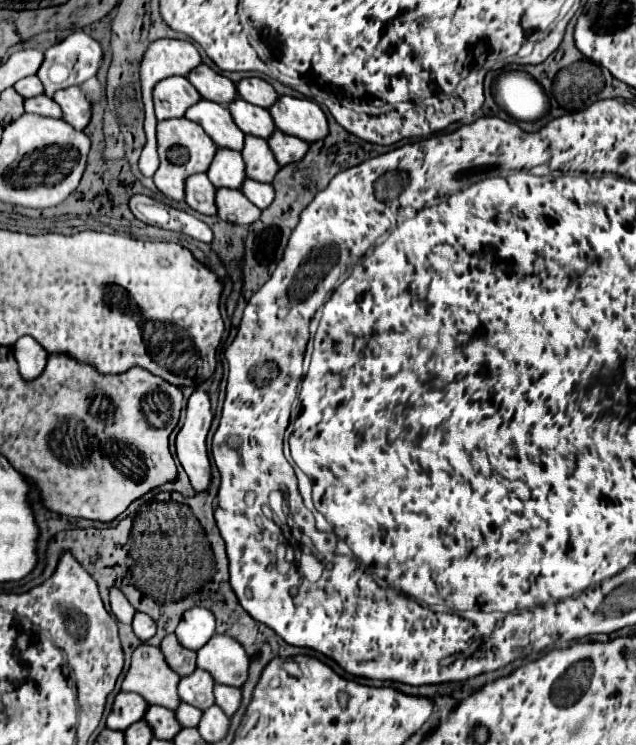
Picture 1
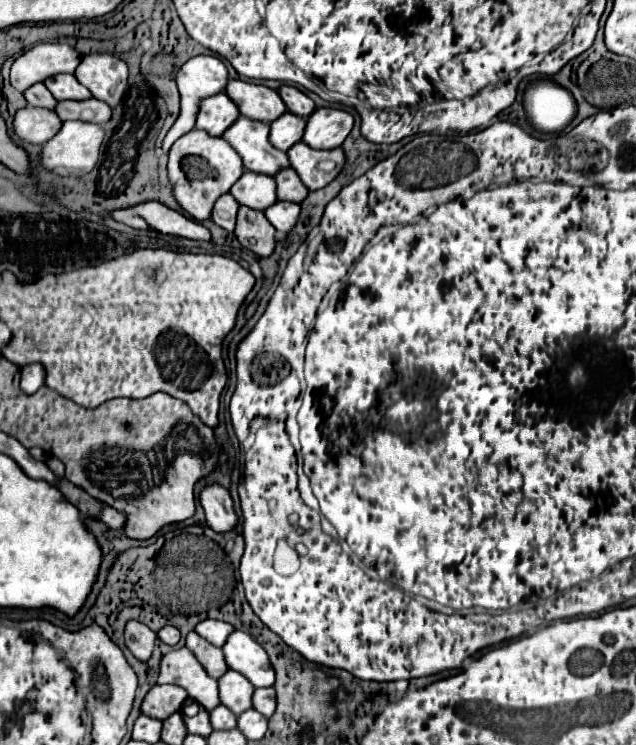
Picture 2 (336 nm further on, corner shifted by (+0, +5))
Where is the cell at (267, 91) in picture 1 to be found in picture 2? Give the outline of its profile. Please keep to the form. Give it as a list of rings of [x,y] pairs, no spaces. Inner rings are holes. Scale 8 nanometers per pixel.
[[[281,86],[279,90],[279,96],[283,98],[283,102],[287,104],[287,110],[289,112],[293,112],[293,114],[297,114],[297,116],[309,116],[311,112],[315,112],[315,102],[307,96],[307,94],[303,94],[299,88],[295,88],[295,86]]]

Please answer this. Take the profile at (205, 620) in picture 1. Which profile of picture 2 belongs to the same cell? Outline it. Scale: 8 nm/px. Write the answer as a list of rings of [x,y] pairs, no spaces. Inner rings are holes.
[[[203,620],[195,626],[195,632],[199,636],[203,636],[207,642],[211,642],[213,646],[221,648],[225,642],[227,642],[227,636],[233,632],[235,628],[227,622],[221,622],[221,620]]]

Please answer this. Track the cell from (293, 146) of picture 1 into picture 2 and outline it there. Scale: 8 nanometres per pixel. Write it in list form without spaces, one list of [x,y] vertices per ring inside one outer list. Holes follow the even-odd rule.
[[[299,142],[299,144],[295,144],[295,146],[293,146],[293,148],[291,148],[291,150],[289,150],[289,152],[287,152],[287,154],[289,154],[289,160],[291,160],[291,166],[293,166],[293,168],[295,168],[295,172],[297,172],[297,174],[299,174],[299,178],[301,178],[301,180],[303,180],[303,182],[305,182],[305,186],[307,186],[307,188],[309,188],[309,190],[319,190],[319,188],[323,188],[323,186],[327,186],[327,184],[329,184],[329,182],[331,182],[331,180],[335,180],[335,176],[337,176],[337,174],[339,174],[339,170],[343,170],[343,164],[345,164],[345,156],[343,156],[343,148],[335,148],[335,150],[313,150],[313,148],[309,148],[309,146],[307,146],[307,144],[303,144],[303,142]],[[323,160],[331,160],[331,162],[335,162],[335,170],[337,170],[337,174],[325,174],[325,172],[323,172],[323,170],[319,170],[319,162],[323,162]]]

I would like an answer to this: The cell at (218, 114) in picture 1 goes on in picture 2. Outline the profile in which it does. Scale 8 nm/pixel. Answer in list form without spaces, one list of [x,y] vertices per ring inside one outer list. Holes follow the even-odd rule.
[[[241,116],[231,128],[227,128],[223,138],[239,152],[245,168],[251,172],[275,176],[275,172],[291,166],[287,152],[271,146],[269,124],[265,122]]]

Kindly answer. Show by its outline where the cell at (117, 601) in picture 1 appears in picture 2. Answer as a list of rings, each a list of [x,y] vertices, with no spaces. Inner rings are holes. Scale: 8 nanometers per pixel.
[[[131,620],[127,622],[127,628],[125,628],[125,644],[137,660],[147,662],[155,646],[155,632],[149,626],[137,620]]]

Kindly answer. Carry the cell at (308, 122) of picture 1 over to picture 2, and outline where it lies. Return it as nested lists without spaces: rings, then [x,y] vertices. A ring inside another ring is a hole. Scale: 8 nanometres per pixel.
[[[317,108],[307,118],[303,142],[317,150],[331,150],[343,144],[353,128],[353,116],[337,108]]]

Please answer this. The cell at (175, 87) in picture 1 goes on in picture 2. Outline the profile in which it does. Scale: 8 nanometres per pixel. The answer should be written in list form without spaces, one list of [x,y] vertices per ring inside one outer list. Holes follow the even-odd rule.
[[[215,94],[201,102],[195,128],[205,130],[211,136],[223,136],[223,132],[239,118],[239,108],[227,94]]]

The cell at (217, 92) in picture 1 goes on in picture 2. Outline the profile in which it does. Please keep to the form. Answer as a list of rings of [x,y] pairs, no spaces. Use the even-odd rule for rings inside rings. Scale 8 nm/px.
[[[229,80],[227,96],[239,106],[241,116],[267,124],[277,120],[287,110],[281,96],[263,84]]]

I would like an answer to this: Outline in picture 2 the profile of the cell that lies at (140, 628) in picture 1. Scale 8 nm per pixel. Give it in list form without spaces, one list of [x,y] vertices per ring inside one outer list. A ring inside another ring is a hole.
[[[163,626],[157,636],[159,636],[165,644],[169,644],[169,646],[179,644],[179,640],[181,640],[181,634],[179,634],[179,630],[177,630],[175,626]]]

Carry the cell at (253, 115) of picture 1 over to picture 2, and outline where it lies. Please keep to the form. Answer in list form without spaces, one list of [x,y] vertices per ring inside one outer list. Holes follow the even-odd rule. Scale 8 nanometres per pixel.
[[[285,112],[281,118],[271,122],[271,134],[269,140],[279,150],[289,150],[293,144],[297,144],[305,132],[307,120],[301,116],[295,116],[291,112]]]

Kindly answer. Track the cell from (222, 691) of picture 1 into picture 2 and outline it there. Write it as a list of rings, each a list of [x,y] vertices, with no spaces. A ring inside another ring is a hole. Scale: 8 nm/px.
[[[259,688],[253,694],[253,708],[259,710],[263,716],[271,718],[275,712],[275,688]]]

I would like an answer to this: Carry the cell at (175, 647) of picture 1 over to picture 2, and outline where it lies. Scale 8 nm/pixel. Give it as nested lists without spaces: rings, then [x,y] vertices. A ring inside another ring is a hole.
[[[197,632],[187,634],[187,648],[197,656],[197,660],[203,664],[205,672],[211,678],[221,678],[227,672],[227,664],[223,660],[223,650],[215,648],[213,644],[207,644]]]

